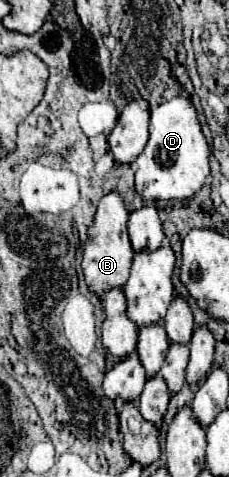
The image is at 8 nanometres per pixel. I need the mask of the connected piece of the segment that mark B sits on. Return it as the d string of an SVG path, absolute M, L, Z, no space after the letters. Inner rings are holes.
M116 192L106 194L98 204L92 226L88 228L88 240L86 240L84 258L82 258L82 272L84 272L86 284L90 292L94 292L96 296L102 296L108 288L124 288L124 284L128 282L134 252L130 246L126 222L128 222L128 212L126 212L124 200Z

